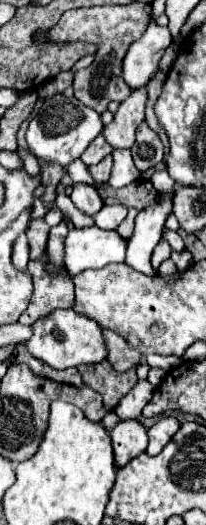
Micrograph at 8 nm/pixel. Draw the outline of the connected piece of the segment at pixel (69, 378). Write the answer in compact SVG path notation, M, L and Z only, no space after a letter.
M44 366L42 376L50 378L50 380L56 380L56 382L72 384L72 386L80 386L80 384L82 384L82 380L80 380L76 368L68 368L68 370L54 370L54 368L50 368L50 366Z

